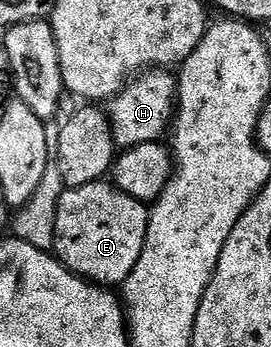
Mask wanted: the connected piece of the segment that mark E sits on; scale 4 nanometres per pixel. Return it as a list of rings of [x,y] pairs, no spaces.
[[[109,180],[84,187],[63,188],[56,207],[56,239],[53,254],[68,271],[83,281],[103,287],[120,287],[132,275],[132,267],[146,246],[150,211],[147,202],[132,199]]]

